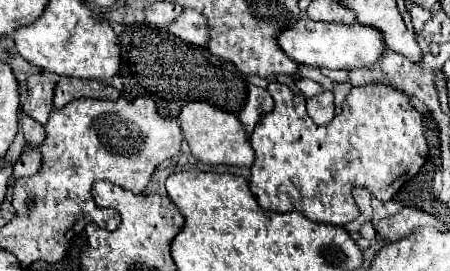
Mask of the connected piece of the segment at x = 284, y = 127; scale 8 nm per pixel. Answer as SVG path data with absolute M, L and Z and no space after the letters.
M273 81L267 91L271 93L275 105L273 111L263 115L263 119L255 125L251 135L251 147L255 151L255 163L251 167L251 191L257 203L267 211L289 213L299 211L307 219L317 223L333 223L345 225L357 219L359 209L351 197L351 187L361 185L367 187L377 199L389 201L397 192L423 167L429 155L429 145L425 139L425 117L417 113L405 93L393 89L387 83L377 85L361 85L351 89L343 105L343 113L337 115L327 127L319 127L311 121L305 111L305 97L293 93L293 89L285 83Z

